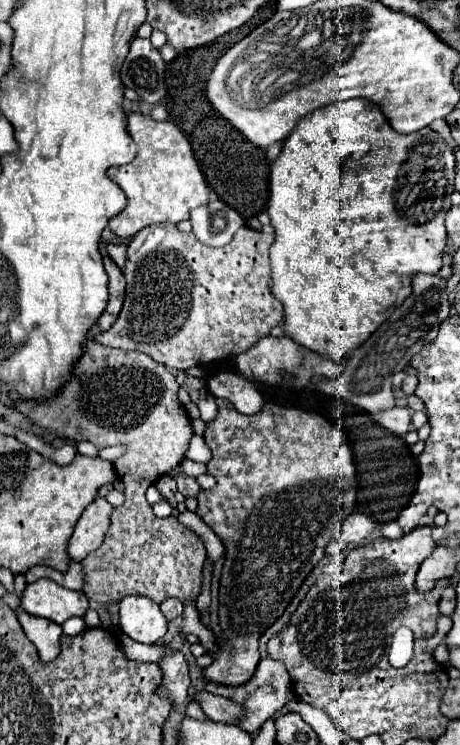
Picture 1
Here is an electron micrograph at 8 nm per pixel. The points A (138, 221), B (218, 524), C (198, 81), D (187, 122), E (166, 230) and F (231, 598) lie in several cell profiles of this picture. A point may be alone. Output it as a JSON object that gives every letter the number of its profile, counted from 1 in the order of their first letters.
{"A":1,"B":2,"C":3,"D":3,"E":4,"F":2}

